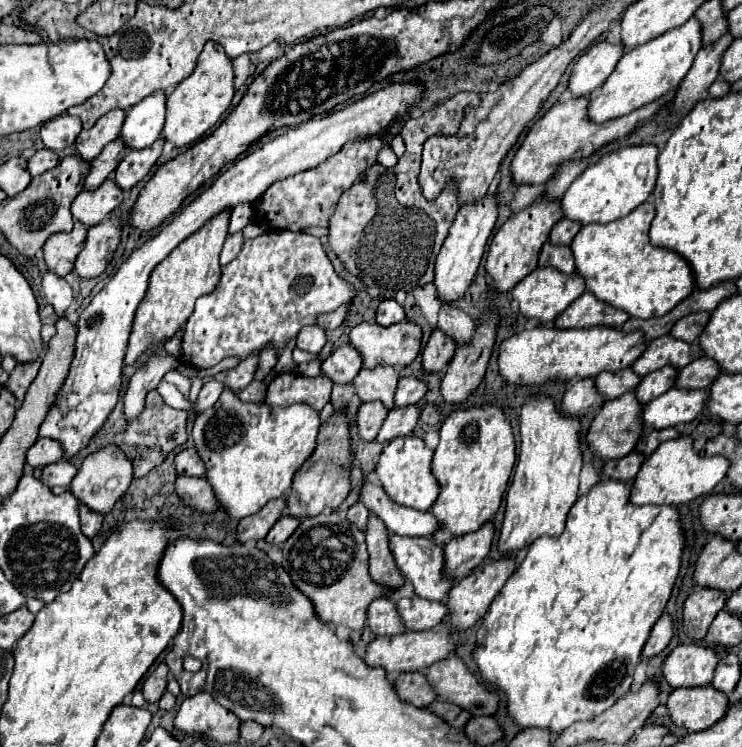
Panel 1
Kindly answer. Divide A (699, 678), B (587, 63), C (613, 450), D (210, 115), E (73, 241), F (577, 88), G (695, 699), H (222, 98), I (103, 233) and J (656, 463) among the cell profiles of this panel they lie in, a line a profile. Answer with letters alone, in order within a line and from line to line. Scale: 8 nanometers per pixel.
A
B F
C
D H
E
G
I
J

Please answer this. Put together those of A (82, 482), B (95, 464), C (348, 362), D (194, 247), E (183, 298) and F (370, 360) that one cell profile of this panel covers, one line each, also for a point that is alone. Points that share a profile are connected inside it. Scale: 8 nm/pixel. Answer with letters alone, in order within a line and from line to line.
A B
C
D E
F

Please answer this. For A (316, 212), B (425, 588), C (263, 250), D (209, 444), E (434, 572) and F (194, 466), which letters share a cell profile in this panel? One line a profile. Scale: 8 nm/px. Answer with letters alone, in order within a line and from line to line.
A
B E
C
D
F

